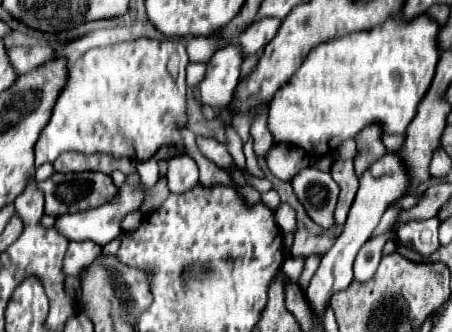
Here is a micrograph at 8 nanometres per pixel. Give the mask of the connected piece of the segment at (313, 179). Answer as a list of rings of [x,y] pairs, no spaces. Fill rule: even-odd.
[[[309,166],[303,168],[291,184],[309,218],[325,230],[331,228],[335,224],[335,206],[339,200],[339,184],[331,174]]]

